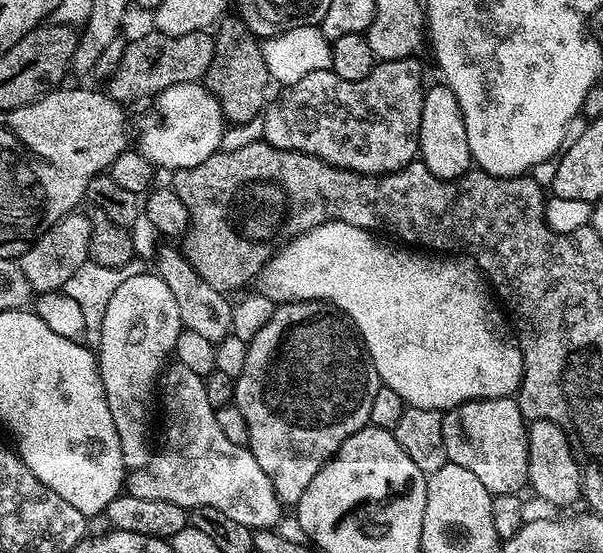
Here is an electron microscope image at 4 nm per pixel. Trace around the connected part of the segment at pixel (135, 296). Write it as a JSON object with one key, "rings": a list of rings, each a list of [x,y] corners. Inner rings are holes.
{"rings":[[[154,271],[139,272],[136,276],[128,275],[113,290],[113,298],[109,298],[109,306],[105,306],[105,314],[101,317],[101,326],[97,333],[99,348],[97,359],[101,382],[105,386],[105,398],[109,402],[109,414],[113,414],[113,426],[117,426],[117,438],[121,442],[121,458],[124,469],[148,467],[153,455],[153,448],[147,445],[147,435],[151,432],[151,395],[157,392],[157,381],[175,349],[178,334],[184,329],[178,316],[177,304],[173,293]]]}

